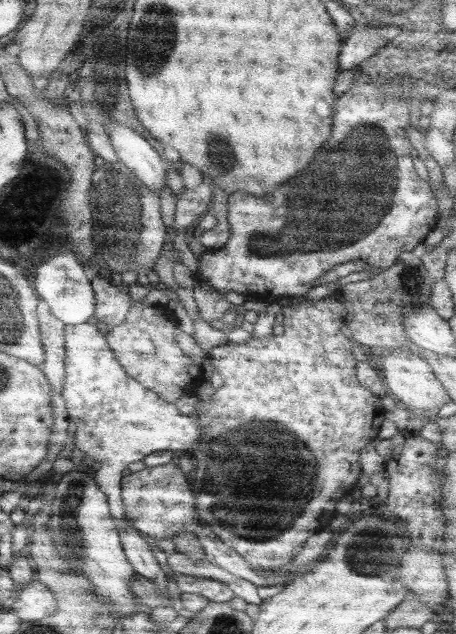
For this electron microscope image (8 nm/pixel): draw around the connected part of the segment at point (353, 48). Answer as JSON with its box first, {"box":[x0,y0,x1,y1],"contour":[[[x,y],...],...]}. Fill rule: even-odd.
{"box":[338,25,390,71],"contour":[[[367,25],[364,31],[353,31],[345,40],[338,56],[339,71],[356,69],[359,63],[384,49],[390,41],[379,34],[383,25]]]}

